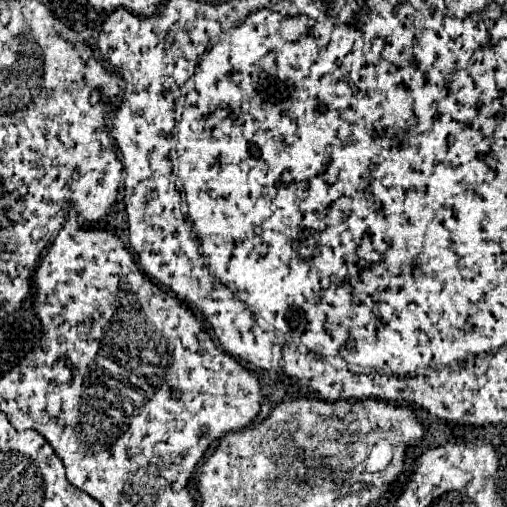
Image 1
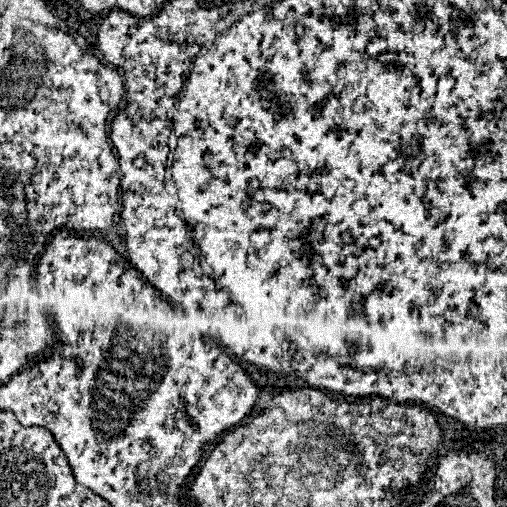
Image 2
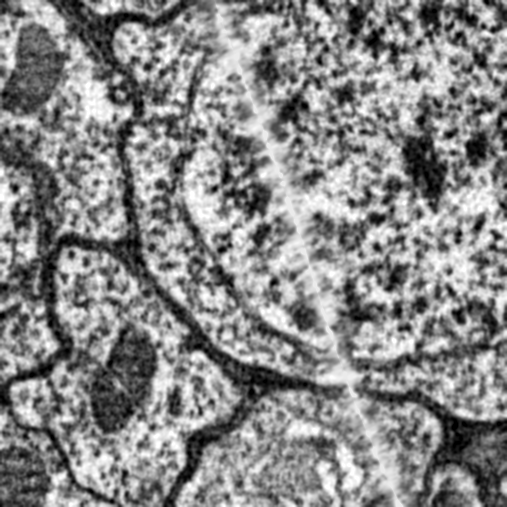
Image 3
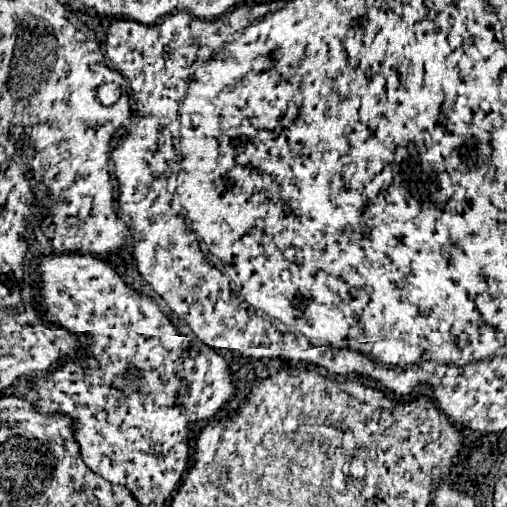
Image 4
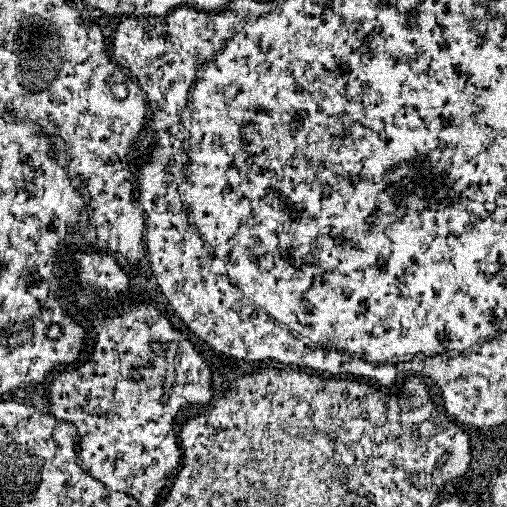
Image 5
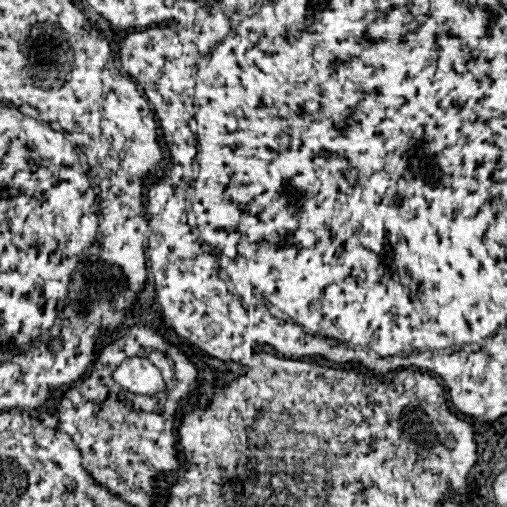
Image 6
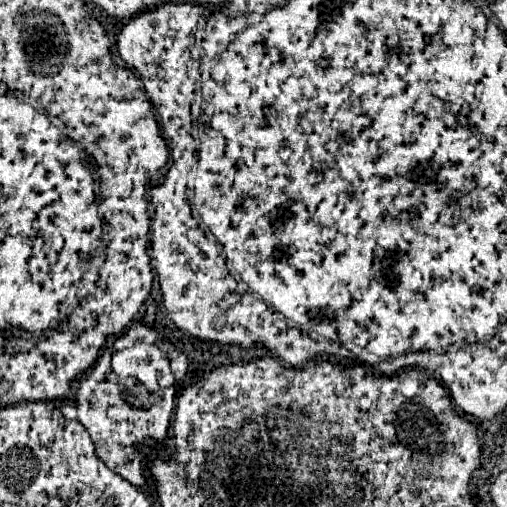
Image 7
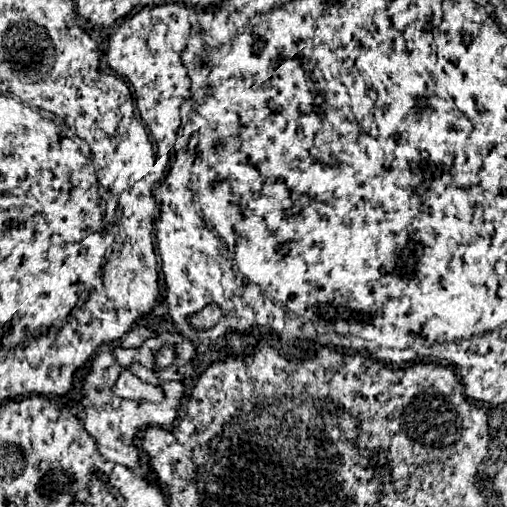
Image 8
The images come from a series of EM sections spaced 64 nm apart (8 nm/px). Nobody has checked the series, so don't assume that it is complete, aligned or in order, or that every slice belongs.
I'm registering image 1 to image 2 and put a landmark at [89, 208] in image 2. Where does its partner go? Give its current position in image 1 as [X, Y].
[95, 208]

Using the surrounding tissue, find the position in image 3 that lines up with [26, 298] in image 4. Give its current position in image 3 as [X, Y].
[44, 294]

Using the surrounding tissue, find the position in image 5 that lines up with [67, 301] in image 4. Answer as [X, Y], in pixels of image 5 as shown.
[81, 295]

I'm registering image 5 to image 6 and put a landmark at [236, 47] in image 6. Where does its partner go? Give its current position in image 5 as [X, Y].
[242, 53]

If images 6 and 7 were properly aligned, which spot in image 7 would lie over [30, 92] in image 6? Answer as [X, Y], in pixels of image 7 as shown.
[22, 85]

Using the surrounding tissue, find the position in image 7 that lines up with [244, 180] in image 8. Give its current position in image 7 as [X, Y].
[241, 184]

